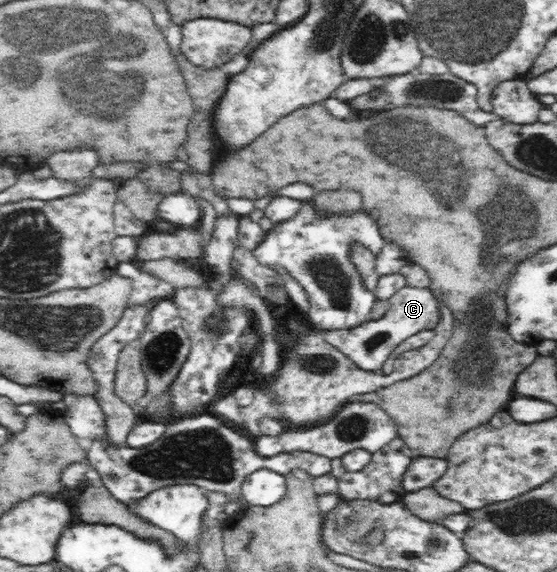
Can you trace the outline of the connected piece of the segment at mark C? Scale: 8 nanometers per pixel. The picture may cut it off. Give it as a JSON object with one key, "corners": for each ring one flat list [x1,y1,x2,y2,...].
{"corners":[[404,286,388,299,386,314,378,320,369,320,356,328,348,330,320,330,319,333,344,353,359,369,366,372,380,371,389,359,391,351,408,337,425,330,434,330,441,319,440,303,436,294,429,289,417,289,416,286]]}

